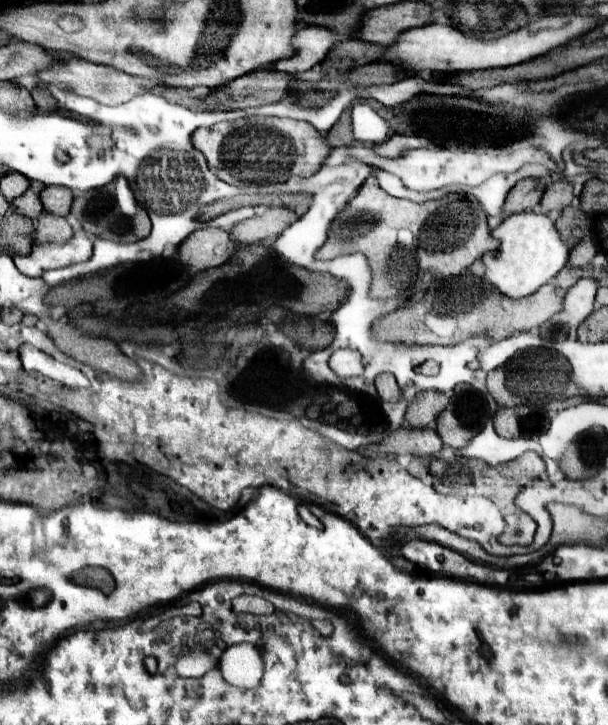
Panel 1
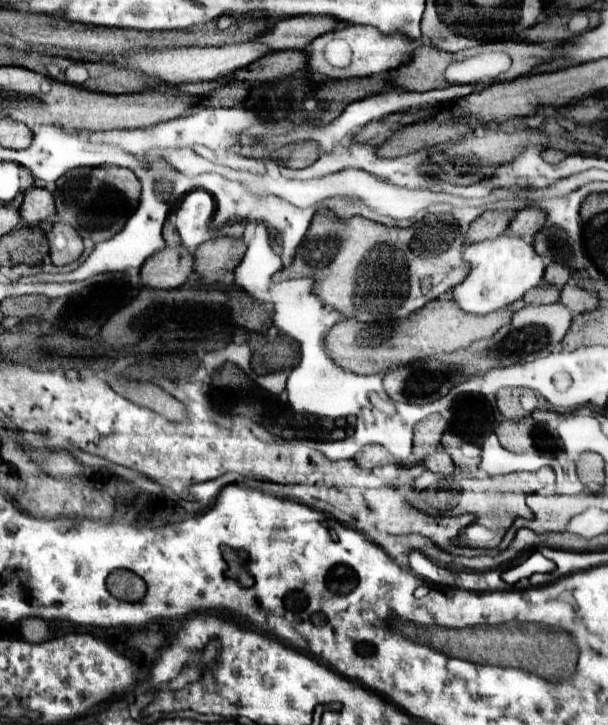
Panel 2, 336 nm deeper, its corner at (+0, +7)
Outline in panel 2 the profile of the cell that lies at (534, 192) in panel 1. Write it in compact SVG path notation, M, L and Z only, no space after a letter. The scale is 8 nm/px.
M486 211L470 225L466 239L468 239L468 243L494 239L494 237L506 233L508 225L510 225L510 215L506 211Z

